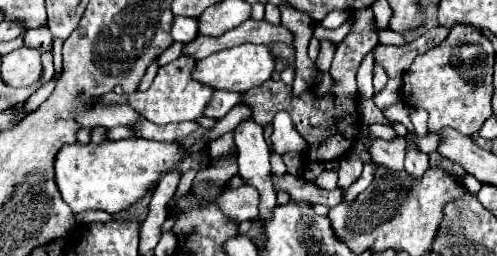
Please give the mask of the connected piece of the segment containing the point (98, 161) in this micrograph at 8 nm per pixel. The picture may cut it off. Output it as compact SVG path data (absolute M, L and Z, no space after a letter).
M129 137L123 141L105 141L105 143L73 143L65 145L55 161L55 181L63 195L63 201L71 207L73 213L87 209L103 209L111 213L119 213L125 207L139 201L147 189L157 183L169 171L189 171L203 169L209 165L209 157L201 157L203 153L195 153L191 157L181 159L183 151L177 143L161 143L147 141L139 137Z

